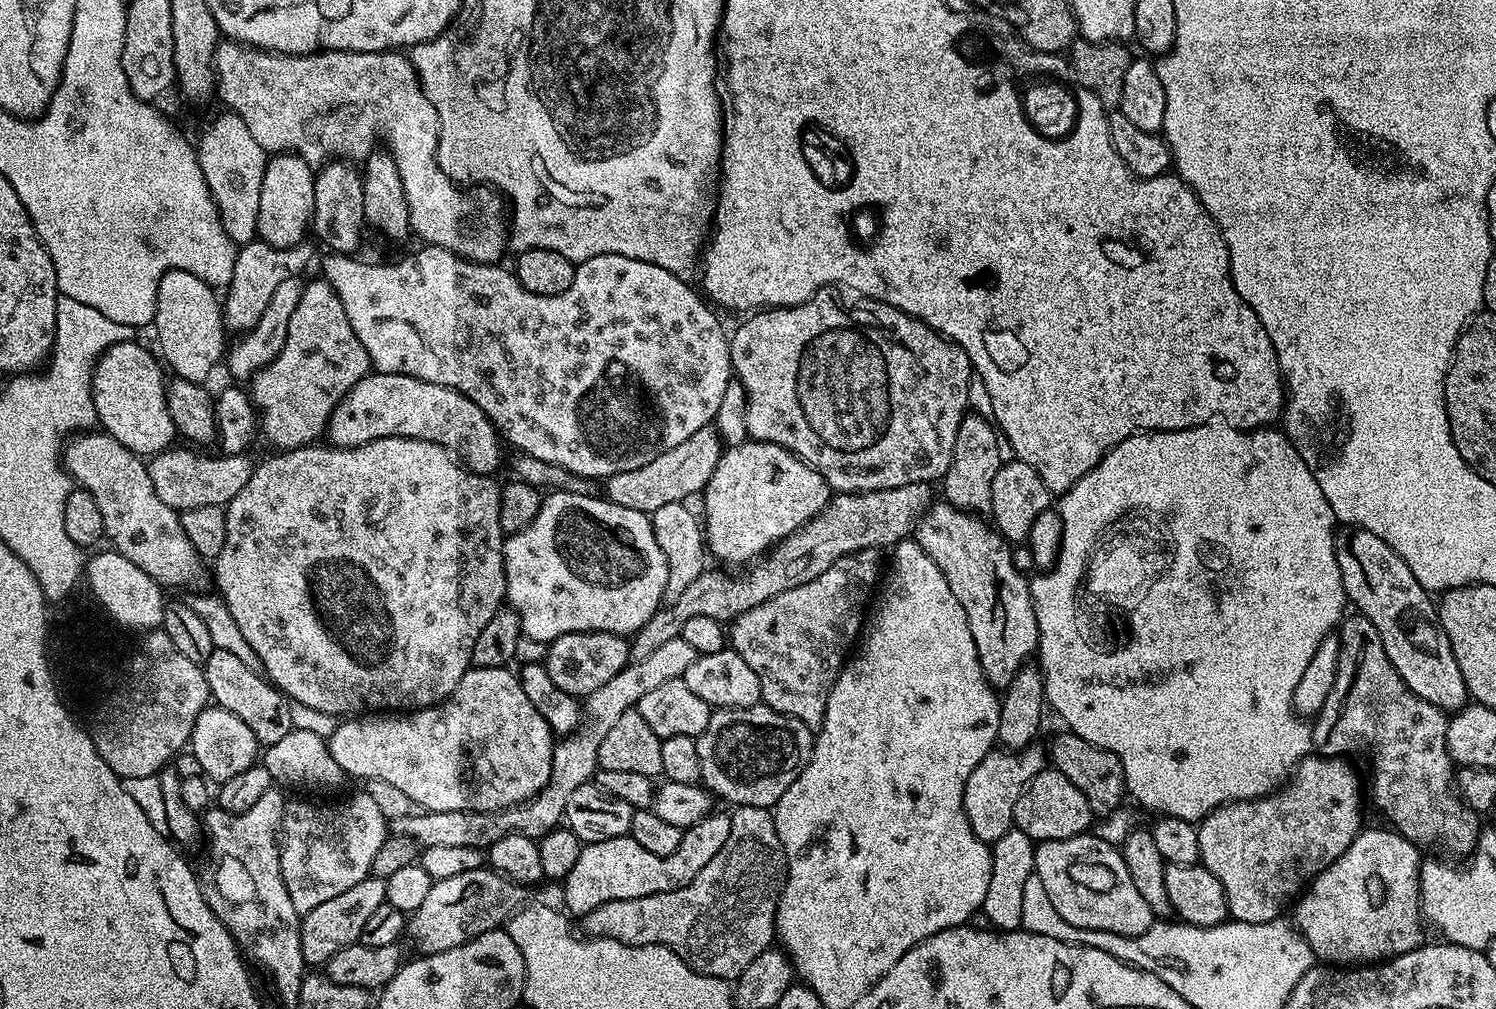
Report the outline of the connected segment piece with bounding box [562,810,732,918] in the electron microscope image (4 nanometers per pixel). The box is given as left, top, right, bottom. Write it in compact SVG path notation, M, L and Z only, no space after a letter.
M713 810L706 818L702 818L702 822L683 833L678 850L669 856L650 854L650 850L642 850L642 846L631 842L607 840L583 845L578 862L574 862L570 874L562 881L564 904L569 908L567 911L573 917L583 918L590 910L606 902L642 898L646 894L662 894L684 888L694 882L694 878L698 878L698 870L702 870L702 866L706 866L706 862L710 862L710 858L714 858L722 846L726 846L726 838L730 838L731 821L727 811Z

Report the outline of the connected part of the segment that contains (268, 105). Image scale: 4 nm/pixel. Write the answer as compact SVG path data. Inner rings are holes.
M221 39L216 45L216 52L212 56L212 67L216 69L216 90L215 95L220 96L220 100L231 111L236 112L237 116L246 122L247 129L250 130L251 137L255 139L262 150L268 154L279 154L282 152L295 153L301 156L306 163L313 166L323 165L333 158L347 158L352 162L363 162L374 151L372 144L376 136L384 136L387 151L394 158L398 166L398 174L402 174L402 190L406 194L406 206L408 207L408 226L414 233L421 236L425 245L433 244L439 248L450 250L456 256L463 256L466 260L472 260L475 264L494 264L501 258L504 247L507 249L510 244L510 224L506 219L506 204L495 191L492 190L469 190L461 186L456 181L451 180L436 161L436 147L440 141L440 123L438 114L434 110L434 102L426 98L424 89L420 87L420 79L416 73L416 67L412 65L411 59L407 55L403 56L403 51L389 50L386 52L333 52L331 50L313 50L306 56L295 56L285 52L270 52L255 46L245 46L239 40Z

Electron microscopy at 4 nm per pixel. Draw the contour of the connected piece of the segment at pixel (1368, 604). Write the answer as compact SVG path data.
M1349 527L1335 537L1338 570L1342 574L1342 586L1347 603L1352 604L1357 613L1370 622L1374 622L1374 630L1378 630L1378 638L1382 638L1382 646L1386 650L1386 658L1398 670L1402 682L1418 698L1444 709L1449 714L1455 714L1469 703L1468 687L1462 678L1462 670L1458 670L1458 658L1454 658L1454 650L1450 650L1450 638L1446 638L1446 630L1440 625L1440 613L1435 599L1414 578L1410 566L1378 538L1378 534L1370 534L1365 528Z

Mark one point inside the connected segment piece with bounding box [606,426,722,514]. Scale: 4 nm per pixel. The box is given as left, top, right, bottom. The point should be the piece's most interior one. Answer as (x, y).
(685, 471)

